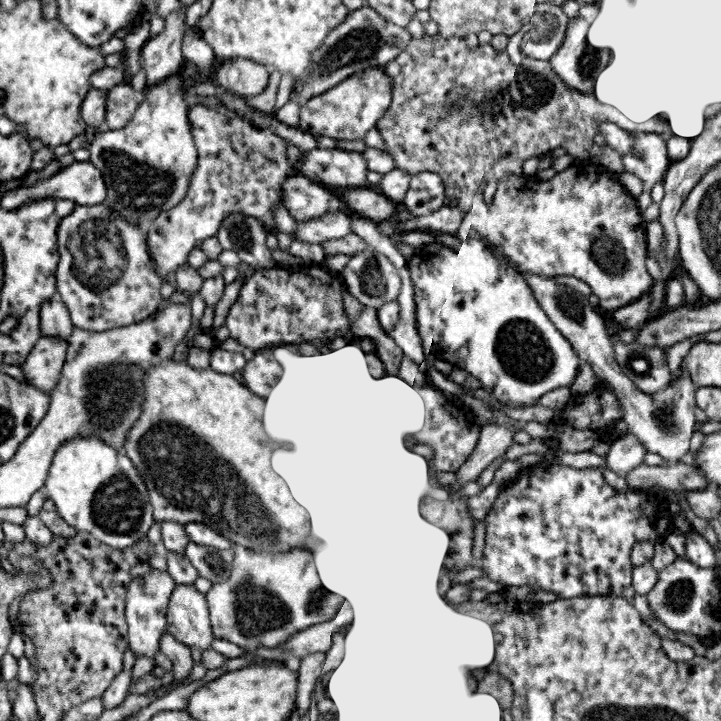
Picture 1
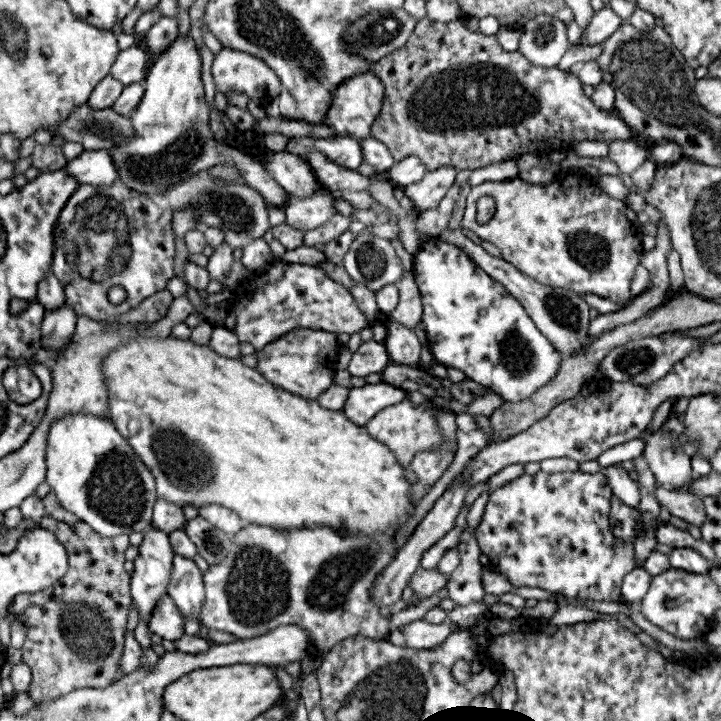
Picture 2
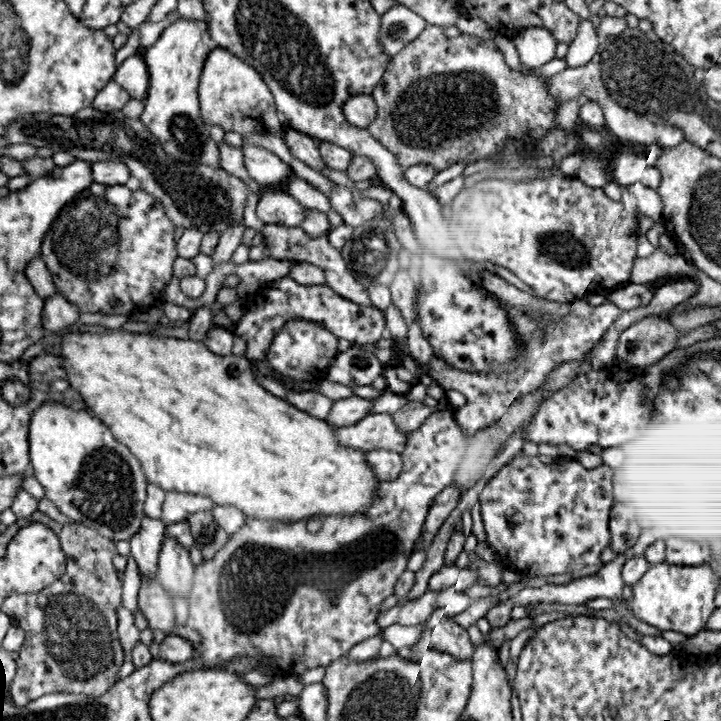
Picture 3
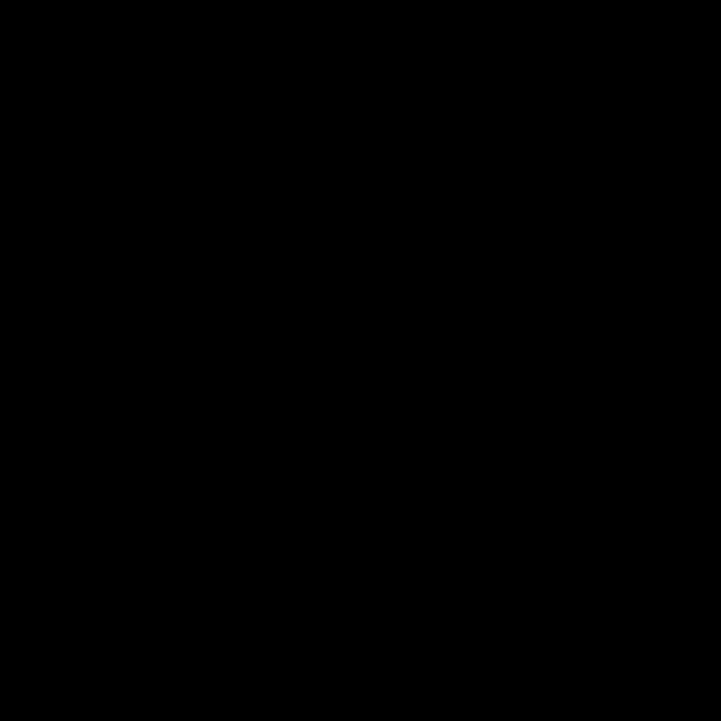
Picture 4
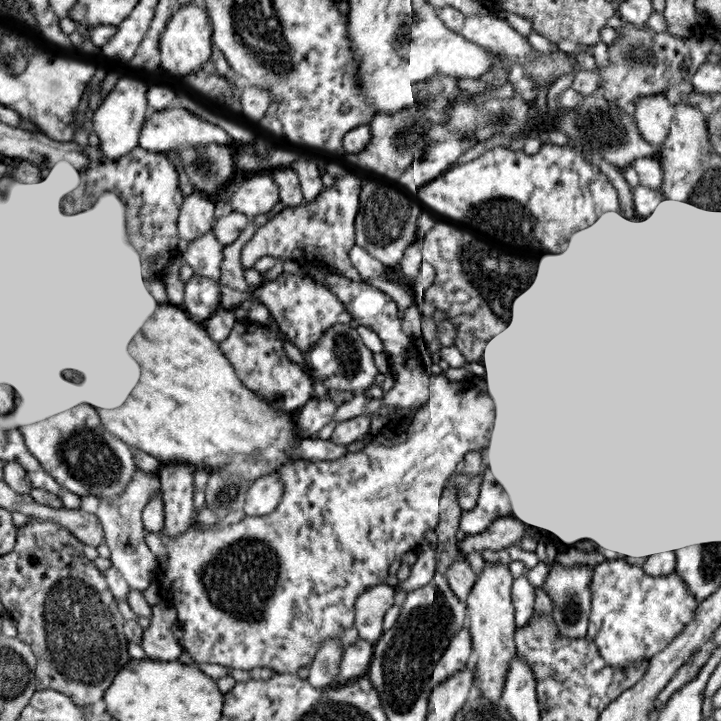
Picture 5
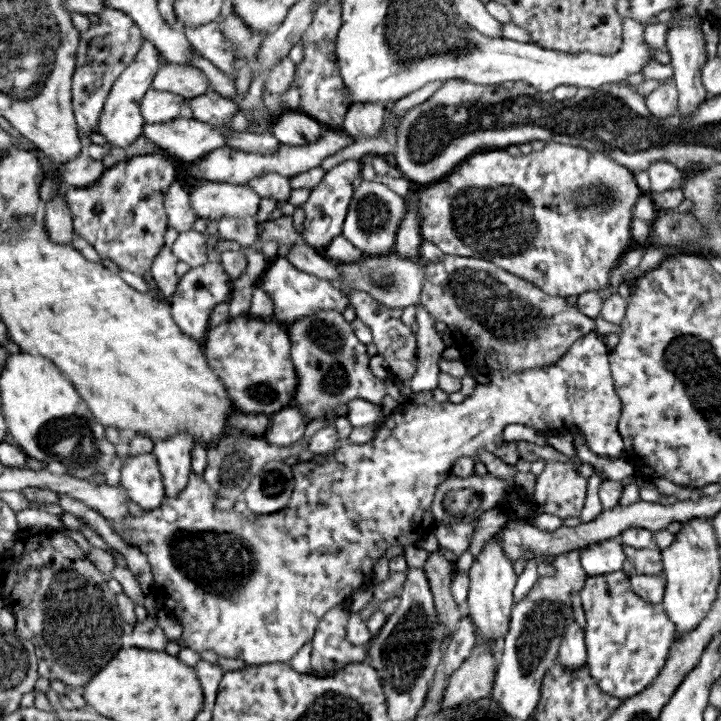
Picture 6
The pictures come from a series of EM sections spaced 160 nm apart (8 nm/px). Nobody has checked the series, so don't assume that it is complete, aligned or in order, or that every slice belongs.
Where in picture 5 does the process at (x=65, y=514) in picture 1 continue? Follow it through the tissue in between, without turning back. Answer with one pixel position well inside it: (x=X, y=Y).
(x=59, y=427)

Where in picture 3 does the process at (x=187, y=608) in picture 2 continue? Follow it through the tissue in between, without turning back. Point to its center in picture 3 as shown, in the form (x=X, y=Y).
(x=174, y=569)

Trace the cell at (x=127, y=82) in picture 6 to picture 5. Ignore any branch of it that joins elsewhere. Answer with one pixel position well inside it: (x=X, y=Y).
(x=117, y=121)

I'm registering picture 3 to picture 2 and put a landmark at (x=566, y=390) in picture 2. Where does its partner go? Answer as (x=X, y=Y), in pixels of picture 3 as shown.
(x=570, y=382)

